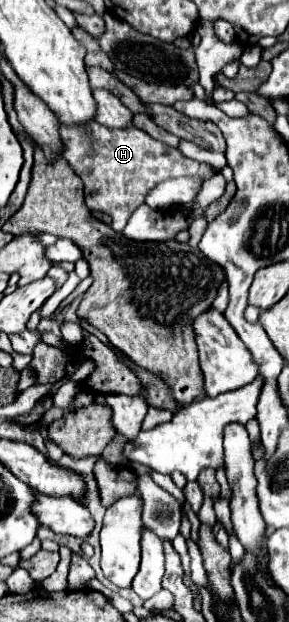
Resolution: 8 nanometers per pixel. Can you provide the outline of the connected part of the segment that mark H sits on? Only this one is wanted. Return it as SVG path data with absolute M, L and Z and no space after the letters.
M94 121L94 125L90 125L90 133L94 133L94 145L90 145L90 141L86 141L86 133L78 133L78 129L64 129L62 125L62 139L64 139L64 159L68 161L68 165L74 169L74 173L82 179L84 183L84 197L86 197L86 205L90 211L102 211L108 213L112 217L112 229L114 231L122 231L130 219L130 215L136 211L136 207L142 205L142 199L146 197L146 193L156 187L158 183L166 181L166 179L174 179L174 177L200 177L202 181L208 181L216 171L212 169L212 165L208 163L200 163L194 159L184 157L178 149L152 139L146 131L138 129L138 127L126 127L126 129L106 129L104 125L98 125Z

